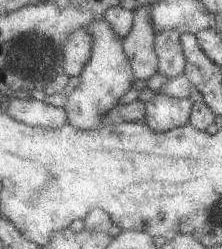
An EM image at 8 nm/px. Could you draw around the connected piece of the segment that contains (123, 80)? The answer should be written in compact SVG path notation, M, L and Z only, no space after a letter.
M98 18L92 20L89 24L86 24L85 30L91 35L92 49L88 61L84 64L83 70L79 73L78 85L67 95L66 103L63 108L67 113L67 123L73 128L79 130L99 130L102 126L106 126L103 123L103 117L116 106L120 105L120 98L128 90L133 89L133 83L138 80L132 71L128 58L123 52L122 38L117 36L112 27L104 18Z

